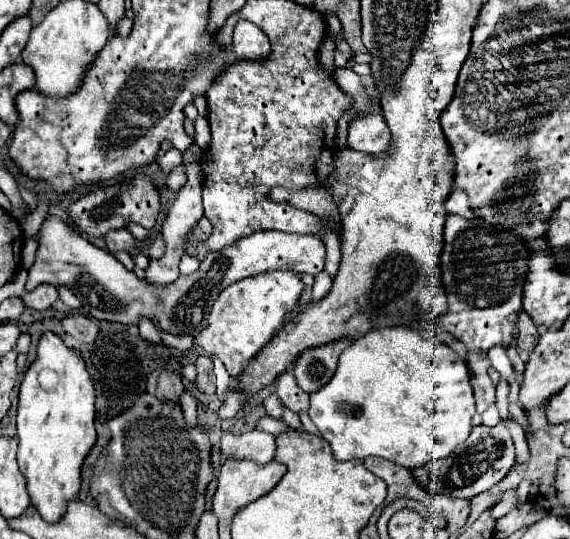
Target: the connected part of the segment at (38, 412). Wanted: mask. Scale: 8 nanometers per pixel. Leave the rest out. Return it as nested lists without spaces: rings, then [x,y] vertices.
[[[44,333],[38,343],[38,357],[26,371],[26,377],[20,385],[20,399],[18,399],[18,467],[20,473],[26,477],[28,495],[32,505],[38,509],[44,521],[58,523],[64,513],[68,501],[78,497],[82,479],[82,463],[88,457],[90,449],[96,443],[96,429],[94,429],[94,385],[88,377],[84,359],[68,349],[64,341],[54,333]]]

